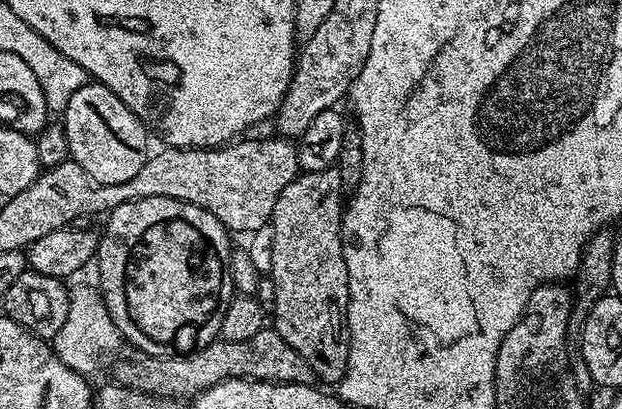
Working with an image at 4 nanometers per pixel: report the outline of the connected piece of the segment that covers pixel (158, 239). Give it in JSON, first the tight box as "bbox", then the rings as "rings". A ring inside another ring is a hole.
{"bbox":[102,197,234,355],"rings":[[[147,197],[138,199],[130,203],[122,203],[122,207],[112,210],[107,214],[106,220],[111,225],[120,225],[122,233],[144,233],[138,239],[132,241],[146,241],[142,247],[138,245],[138,269],[140,273],[136,281],[132,281],[132,267],[128,269],[128,277],[112,277],[112,293],[102,295],[112,297],[112,305],[108,309],[118,327],[121,338],[125,342],[129,341],[139,352],[144,355],[152,355],[160,351],[175,351],[180,355],[195,353],[197,349],[206,348],[209,343],[220,337],[222,319],[228,310],[228,304],[232,302],[234,290],[230,279],[230,259],[234,252],[234,245],[228,242],[230,238],[229,230],[210,211],[206,211],[197,205],[191,205],[178,199],[166,199],[165,197]],[[156,253],[162,253],[162,257],[156,257]],[[142,255],[154,255],[150,257],[150,263]]]}

